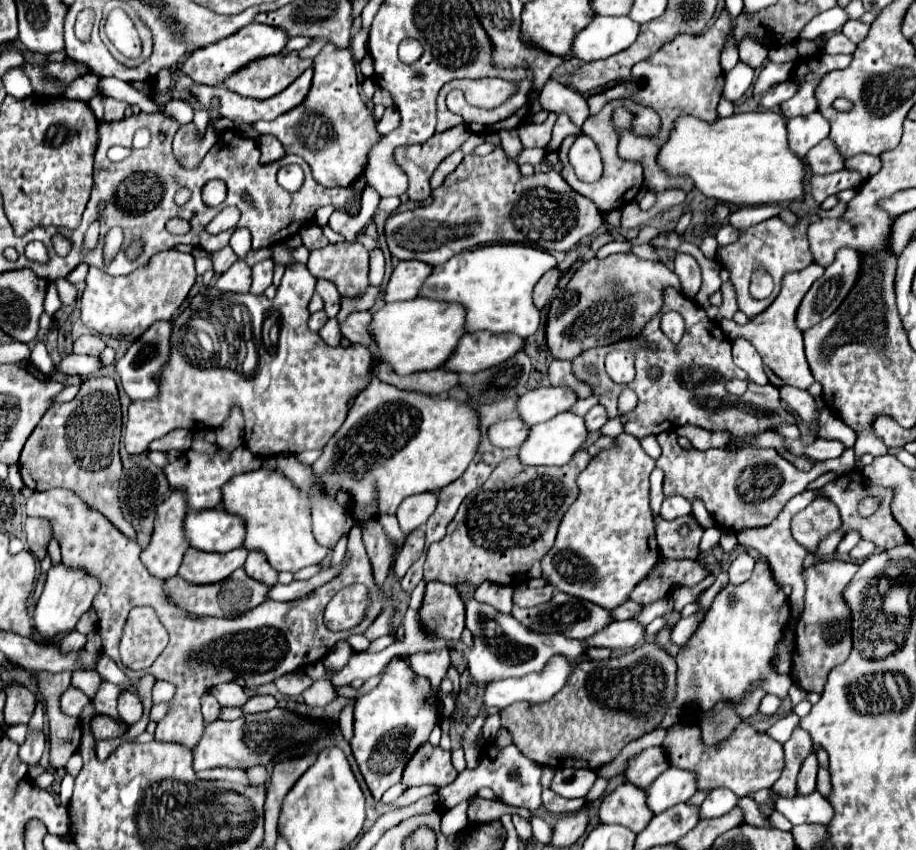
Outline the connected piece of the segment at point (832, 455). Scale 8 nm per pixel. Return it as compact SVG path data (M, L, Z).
M818 439L812 443L816 449L812 449L812 455L808 455L810 459L814 459L816 463L818 461L826 461L826 459L836 459L842 455L844 447L838 443L838 441L824 441L824 439Z

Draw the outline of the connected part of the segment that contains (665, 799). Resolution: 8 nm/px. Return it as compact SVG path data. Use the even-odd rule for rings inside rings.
M670 767L646 789L646 805L654 815L658 815L678 803L688 801L688 797L692 797L694 793L696 775Z

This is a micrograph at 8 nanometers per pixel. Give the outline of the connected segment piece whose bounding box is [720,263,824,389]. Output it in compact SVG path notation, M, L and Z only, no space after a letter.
M812 263L812 265L808 265L806 269L802 269L798 273L786 275L780 295L760 315L750 317L746 325L738 325L732 319L724 319L720 323L720 327L722 327L724 335L728 335L728 339L744 337L746 341L750 341L758 349L758 353L764 359L764 371L766 371L770 383L776 385L776 387L792 385L792 387L798 387L798 389L808 389L814 383L810 367L808 367L806 357L804 357L802 331L796 327L796 311L798 311L798 305L800 305L802 297L806 295L806 291L812 287L812 283L822 273L824 273L824 267L820 267L818 263Z

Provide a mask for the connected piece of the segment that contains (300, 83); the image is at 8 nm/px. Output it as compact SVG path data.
M312 69L304 71L304 75L300 75L300 79L296 79L296 81L294 81L294 83L286 89L286 93L282 91L280 95L274 95L272 99L264 99L264 101L260 101L260 99L248 99L248 97L242 97L242 95L238 95L238 93L234 93L234 91L226 89L226 87L204 87L204 85L196 85L196 83L190 87L190 93L192 93L192 95L198 99L198 103L200 103L202 107L206 107L206 109L210 109L210 103L212 103L212 99L214 99L214 97L216 97L216 99L220 99L218 113L220 113L222 117L232 119L232 121L234 121L234 125L240 125L240 123L256 123L256 121L260 121L260 119L272 121L272 119L276 119L278 115L282 115L282 113L286 113L286 111L294 109L294 107L296 107L298 103L302 103L302 99L306 97L310 83L312 83Z

